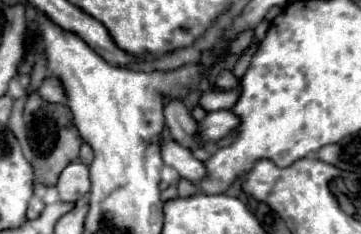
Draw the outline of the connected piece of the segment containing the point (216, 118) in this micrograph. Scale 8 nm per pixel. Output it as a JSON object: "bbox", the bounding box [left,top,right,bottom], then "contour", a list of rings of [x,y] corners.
{"bbox":[199,110,239,144],"contour":[[[217,110],[217,112],[209,112],[207,118],[199,122],[199,126],[201,126],[203,144],[207,144],[207,142],[217,142],[227,134],[231,134],[235,126],[239,126],[239,118],[235,118],[231,110]]]}

